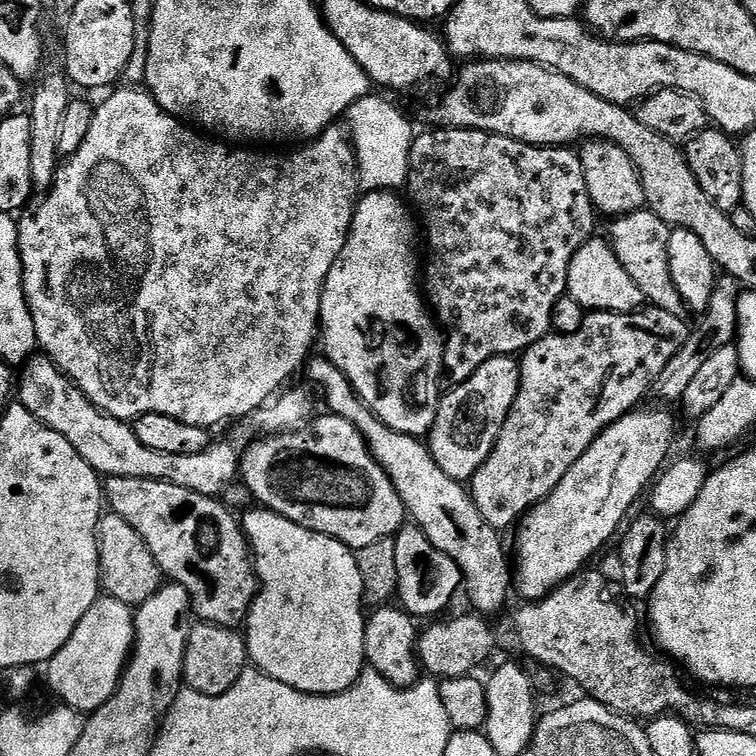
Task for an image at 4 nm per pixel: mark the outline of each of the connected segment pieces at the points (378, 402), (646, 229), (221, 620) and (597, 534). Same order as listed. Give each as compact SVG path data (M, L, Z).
M392 190L364 192L357 203L346 246L342 246L342 254L338 254L334 266L330 266L330 274L324 283L318 328L322 333L322 344L324 340L323 355L346 374L361 402L379 420L393 426L431 426L442 395L432 364L443 365L444 340L422 295L422 260L416 257L418 224L409 205L405 201L404 205L396 196L399 195Z
M647 210L615 217L611 224L612 229L606 233L607 239L612 245L618 262L622 262L626 274L630 274L638 290L642 290L645 301L653 308L666 310L666 314L680 316L685 311L686 305L679 296L674 279L671 277L670 262L667 260L670 225Z
M110 476L107 477L103 490L107 507L118 518L130 522L130 526L134 526L138 534L142 534L142 542L146 542L150 554L154 554L154 562L158 562L161 573L171 583L183 586L190 601L191 611L195 615L197 612L201 621L235 629L239 629L247 621L252 599L258 591L252 549L244 537L241 521L223 499L198 494L194 490L174 486L165 480L150 478Z
M663 407L648 408L645 412L641 410L633 410L627 412L618 422L614 422L602 434L598 434L598 438L586 450L586 454L582 454L582 458L578 458L578 462L574 462L574 466L570 466L570 470L566 470L566 478L562 478L562 482L558 482L558 486L549 494L549 496L541 502L535 504L529 512L525 512L522 519L519 521L516 532L516 556L514 552L514 588L518 593L524 595L525 601L531 602L534 600L546 599L559 584L565 584L571 576L576 575L585 567L584 564L612 535L621 531L622 525L625 523L624 515L631 510L636 504L636 499L640 495L645 495L646 489L657 479L658 473L665 467L666 461L669 459L668 451L672 448L672 443L676 440L676 420L668 412L663 412Z

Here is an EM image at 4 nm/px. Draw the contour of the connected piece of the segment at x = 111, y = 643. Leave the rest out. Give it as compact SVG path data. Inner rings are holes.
M101 595L99 600L82 614L82 622L70 634L66 646L58 650L46 665L48 671L48 688L57 696L59 703L66 708L73 708L85 714L97 712L118 690L120 680L124 676L124 669L128 666L128 658L132 655L132 645L136 642L136 617L133 609L127 604L118 602L112 596Z

